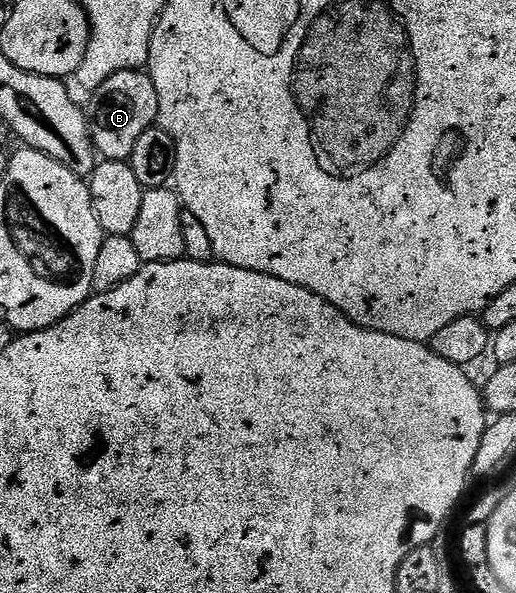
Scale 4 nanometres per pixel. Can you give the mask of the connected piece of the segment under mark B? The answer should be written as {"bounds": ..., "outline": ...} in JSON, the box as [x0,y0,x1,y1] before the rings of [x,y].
{"bounds":[89,70,158,161],"outline":[[[142,70],[117,72],[96,90],[94,116],[89,117],[90,137],[94,151],[102,160],[129,161],[136,141],[144,130],[155,127],[158,122],[158,97],[152,78]]]}

